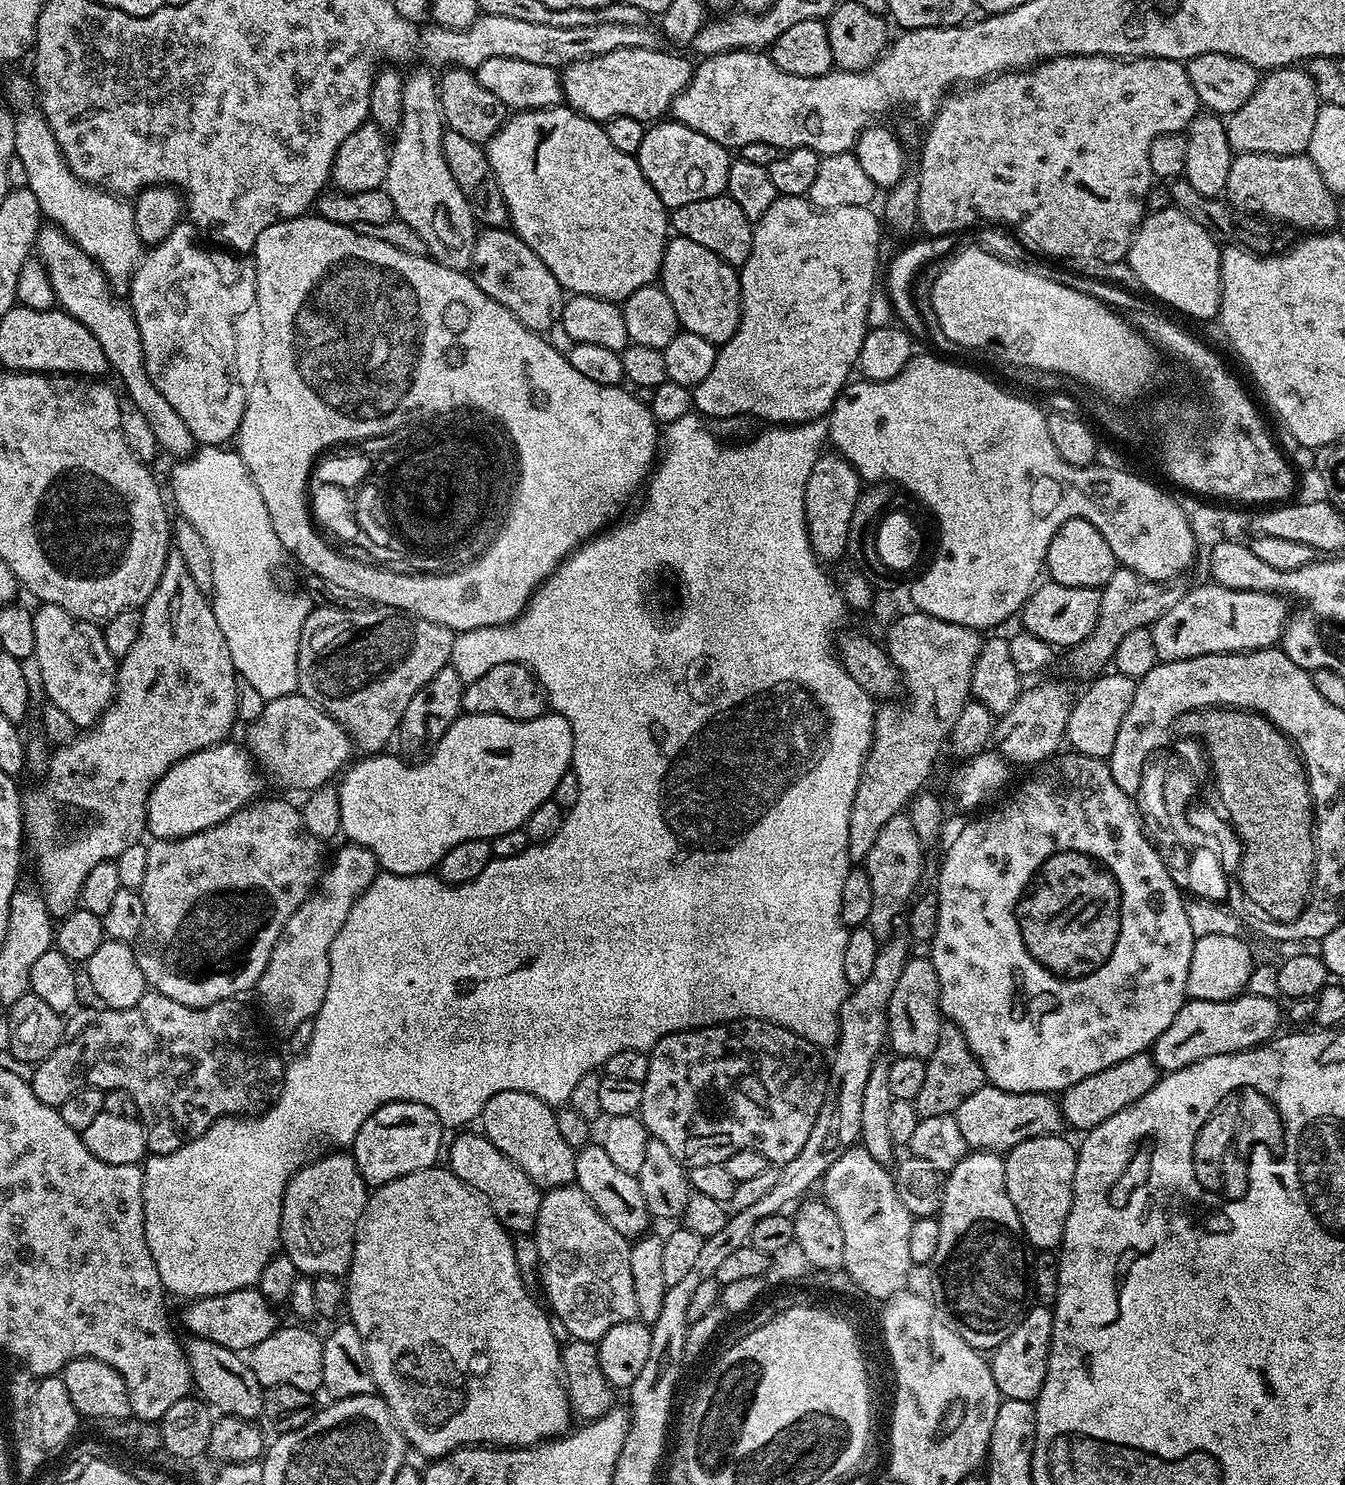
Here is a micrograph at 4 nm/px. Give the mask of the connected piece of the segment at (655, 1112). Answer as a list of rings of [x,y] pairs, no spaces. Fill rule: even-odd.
[[[730,1020],[727,1024],[715,1024],[709,1028],[675,1032],[662,1037],[648,1052],[648,1069],[642,1084],[642,1102],[638,1115],[646,1126],[649,1137],[664,1143],[670,1149],[670,1154],[674,1154],[674,1158],[678,1158],[688,1168],[723,1164],[726,1158],[730,1158],[730,1154],[738,1154],[738,1150],[758,1150],[758,1154],[765,1156],[773,1165],[783,1166],[802,1151],[802,1146],[806,1146],[806,1138],[810,1138],[810,1130],[814,1130],[818,1110],[824,1105],[826,1060],[820,1056],[823,1056],[821,1049],[806,1038],[765,1020]]]

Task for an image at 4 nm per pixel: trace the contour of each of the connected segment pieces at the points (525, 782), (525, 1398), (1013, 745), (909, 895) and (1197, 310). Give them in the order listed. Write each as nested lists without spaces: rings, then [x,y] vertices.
[[[461,714],[452,723],[450,730],[446,730],[446,734],[442,734],[442,738],[436,743],[434,751],[428,753],[419,762],[413,764],[400,762],[404,764],[389,770],[388,788],[384,788],[383,759],[385,757],[383,755],[368,754],[360,758],[356,765],[353,763],[338,780],[341,833],[345,837],[348,835],[347,839],[351,843],[370,850],[370,854],[374,854],[377,865],[383,871],[393,872],[395,876],[419,876],[431,873],[439,865],[440,859],[446,854],[446,850],[454,850],[454,846],[458,846],[458,842],[470,842],[471,840],[491,842],[498,834],[506,834],[506,830],[523,828],[530,818],[530,814],[534,814],[534,810],[538,810],[538,806],[542,806],[542,802],[552,798],[554,786],[558,786],[558,782],[562,779],[562,774],[566,774],[571,769],[573,750],[572,724],[566,722],[566,718],[562,718],[559,714],[545,714],[533,720],[511,720],[498,714]]]
[[[433,1166],[414,1174],[406,1174],[394,1182],[382,1185],[369,1195],[364,1217],[360,1220],[360,1227],[356,1229],[354,1254],[346,1273],[346,1316],[358,1330],[358,1334],[362,1334],[376,1392],[388,1403],[392,1418],[400,1427],[405,1441],[411,1447],[413,1444],[427,1458],[446,1456],[465,1446],[527,1448],[565,1435],[569,1431],[570,1405],[560,1371],[562,1344],[561,1341],[556,1341],[557,1329],[549,1313],[540,1309],[539,1302],[522,1282],[518,1262],[514,1262],[512,1241],[513,1237],[508,1229],[502,1226],[502,1222],[496,1217],[494,1210],[490,1210],[480,1193],[464,1184],[444,1166]]]
[[[1056,680],[1038,684],[1034,688],[1025,687],[1014,702],[1014,706],[996,721],[992,738],[1000,755],[1012,766],[1016,764],[1040,766],[1051,761],[1061,751],[1059,748],[1065,747],[1064,731],[1070,718],[1073,699],[1073,693],[1068,693],[1067,686],[1059,684]]]
[[[906,814],[890,818],[878,833],[874,846],[866,861],[866,871],[870,878],[870,890],[874,890],[874,906],[870,906],[867,927],[872,929],[876,939],[883,942],[897,927],[896,919],[905,915],[906,909],[917,895],[920,875],[924,872],[925,845],[914,831],[914,822]]]
[[[1173,206],[1145,215],[1126,261],[1138,276],[1144,292],[1148,291],[1162,303],[1196,320],[1208,322],[1220,315],[1221,251],[1221,245],[1209,232],[1202,230],[1194,218]]]

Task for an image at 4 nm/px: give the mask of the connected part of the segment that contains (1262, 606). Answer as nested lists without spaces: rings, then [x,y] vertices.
[[[1215,582],[1188,588],[1170,610],[1150,626],[1157,661],[1198,658],[1202,654],[1257,652],[1281,643],[1290,615],[1289,601],[1275,592],[1234,590]]]

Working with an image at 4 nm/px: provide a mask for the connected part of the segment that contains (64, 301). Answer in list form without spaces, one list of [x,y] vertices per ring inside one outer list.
[[[41,227],[34,252],[50,274],[50,286],[54,286],[57,305],[63,311],[69,312],[78,322],[82,322],[82,326],[86,326],[90,334],[94,334],[94,338],[98,338],[98,346],[102,346],[102,354],[106,354],[109,367],[114,369],[114,372],[116,368],[125,390],[128,391],[125,392],[127,399],[132,400],[134,406],[138,406],[138,410],[142,410],[146,423],[152,427],[160,452],[169,452],[170,455],[176,456],[172,458],[191,456],[198,445],[194,434],[190,434],[190,426],[182,422],[174,406],[170,406],[170,402],[162,398],[158,386],[150,382],[150,374],[146,374],[142,338],[138,334],[138,322],[132,313],[131,304],[127,299],[120,297],[119,300],[115,296],[116,292],[110,287],[99,265],[60,228]]]

